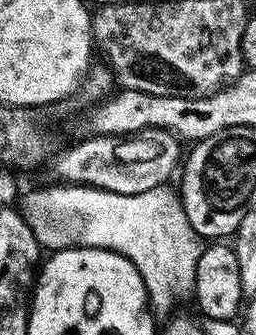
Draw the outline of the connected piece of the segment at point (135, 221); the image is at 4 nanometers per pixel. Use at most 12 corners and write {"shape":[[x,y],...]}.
{"shape":[[57,183],[21,198],[39,246],[107,249],[150,312],[190,301],[203,238],[166,185]]}

